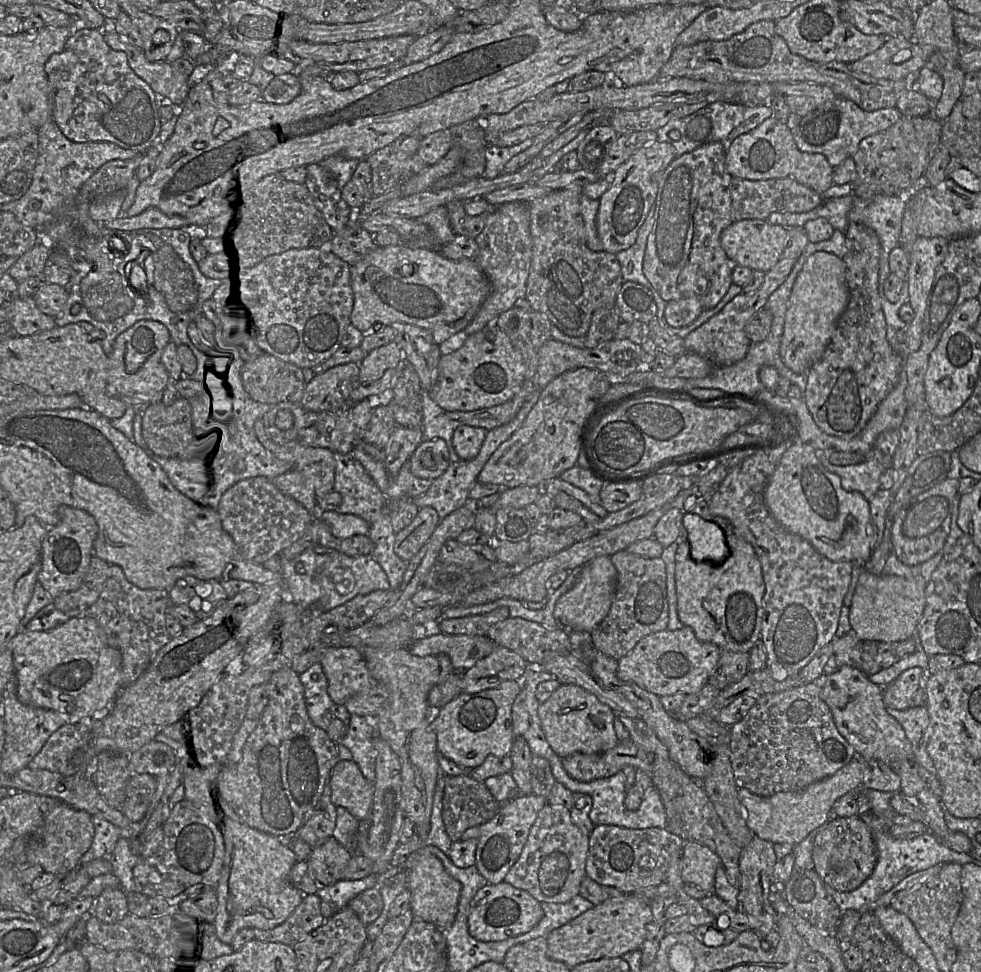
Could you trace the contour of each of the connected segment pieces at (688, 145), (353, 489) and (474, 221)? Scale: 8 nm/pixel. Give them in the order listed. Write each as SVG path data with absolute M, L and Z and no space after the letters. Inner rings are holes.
M717 101L678 119L670 120L666 125L656 130L659 141L670 143L676 149L676 157L691 152L705 144L720 142L725 150L740 135L759 126L764 120L773 116L770 105L747 106L739 103Z
M333 452L335 461L334 490L342 495L342 503L337 509L363 518L369 524L368 537L374 544L371 556L385 571L390 589L396 590L401 585L407 569L407 562L402 560L394 550L395 533L391 525L391 501L381 492L363 466L352 456Z
M453 201L446 205L449 211L451 228L456 236L476 238L484 229L486 220L497 208L491 206L478 216L469 216L465 213L465 202Z

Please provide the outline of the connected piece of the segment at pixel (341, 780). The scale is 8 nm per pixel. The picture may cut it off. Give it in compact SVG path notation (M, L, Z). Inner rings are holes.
M340 760L329 776L331 802L345 808L358 821L370 814L374 783L369 782L353 760Z

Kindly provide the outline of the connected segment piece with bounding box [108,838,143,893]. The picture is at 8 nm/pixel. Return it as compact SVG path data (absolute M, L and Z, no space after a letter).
M120 838L108 859L112 865L112 874L118 878L120 887L126 893L136 892L133 869L143 858L132 853L129 840Z

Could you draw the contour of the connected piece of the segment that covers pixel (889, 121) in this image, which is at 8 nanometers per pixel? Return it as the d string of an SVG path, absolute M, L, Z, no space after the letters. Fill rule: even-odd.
M837 96L800 117L790 131L799 150L823 154L830 166L836 167L857 151L862 139L888 129L901 117L901 112L895 107L869 112L861 109L855 102Z

